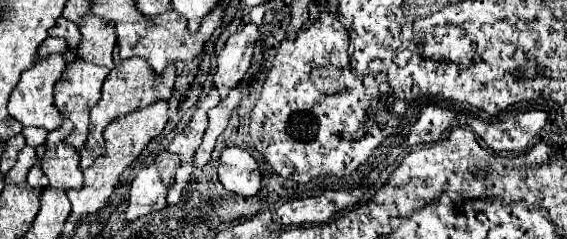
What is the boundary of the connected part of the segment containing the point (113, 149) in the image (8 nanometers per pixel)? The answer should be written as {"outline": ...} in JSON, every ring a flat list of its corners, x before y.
{"outline":[[155,102,151,106,145,106,145,108,139,108,135,110,135,114,131,116,123,116,123,118,115,118,103,132,103,138,105,138,105,154,101,154,99,158,95,158,93,166,87,168,83,174,85,174,85,182,83,182,83,188,81,190,69,190,69,200,73,204,73,210,71,210,71,220,79,220,87,214,93,214,97,212,99,208,105,206,107,198,111,196,119,176,123,174,125,168,131,166,131,162,141,154,141,150,155,138,161,134,161,130,165,128,167,124,167,102]]}

